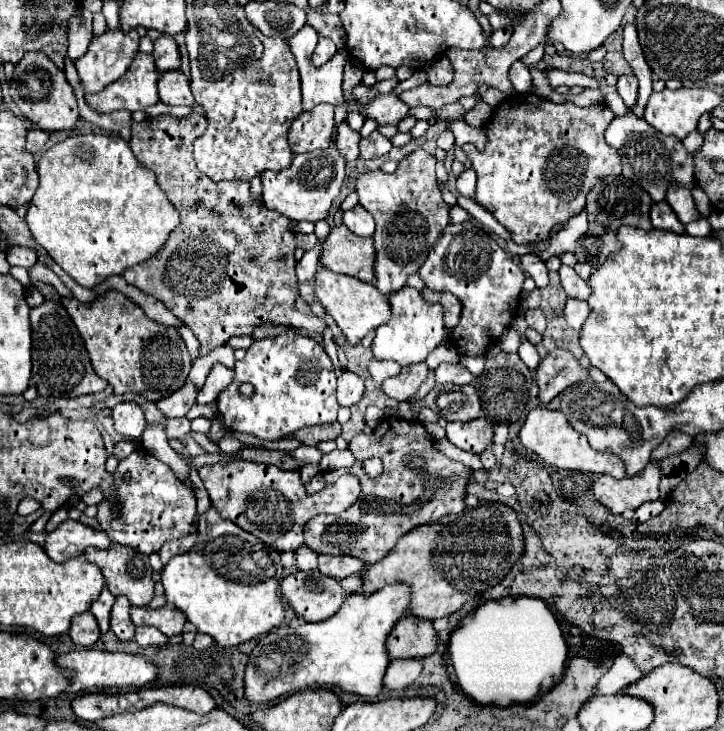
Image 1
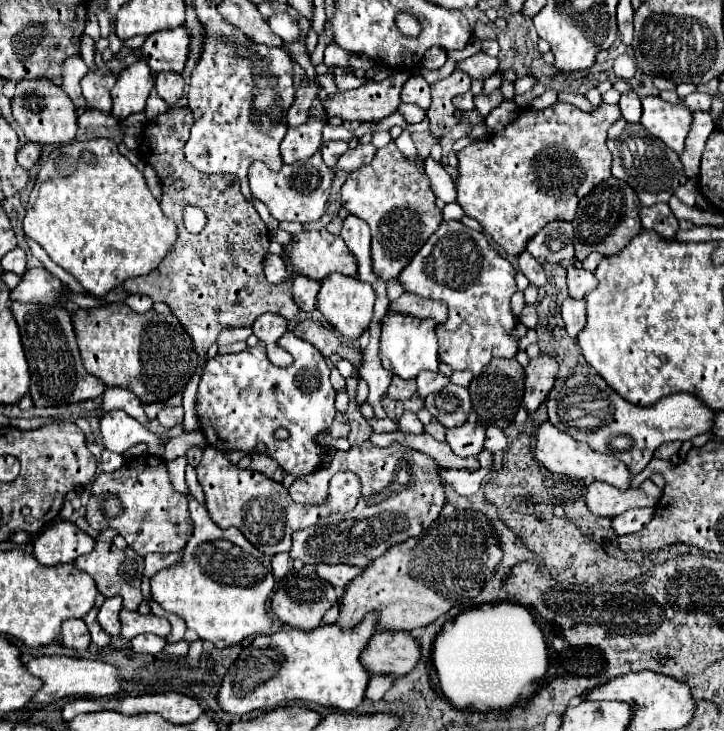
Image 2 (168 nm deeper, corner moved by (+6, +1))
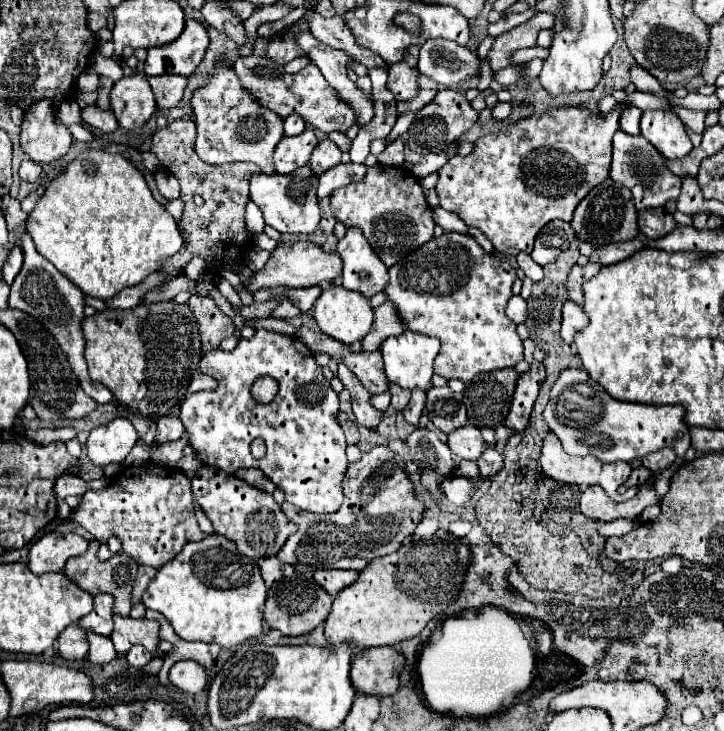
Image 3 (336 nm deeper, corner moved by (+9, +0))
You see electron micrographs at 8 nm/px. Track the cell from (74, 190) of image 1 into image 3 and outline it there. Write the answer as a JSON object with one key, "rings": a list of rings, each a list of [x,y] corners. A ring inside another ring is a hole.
{"rings":[[[87,150],[69,162],[67,168],[49,182],[45,194],[29,212],[25,226],[37,252],[55,264],[77,288],[99,300],[113,298],[119,290],[139,284],[145,276],[159,270],[169,256],[177,254],[183,244],[177,222],[151,196],[143,174],[129,160],[105,150]]]}

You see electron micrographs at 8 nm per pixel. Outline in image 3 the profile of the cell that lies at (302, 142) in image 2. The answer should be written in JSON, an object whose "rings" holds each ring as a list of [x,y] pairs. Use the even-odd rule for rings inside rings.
{"rings":[[[303,130],[297,136],[285,136],[275,148],[275,170],[279,174],[291,174],[299,166],[305,166],[311,158],[317,138],[313,130]]]}

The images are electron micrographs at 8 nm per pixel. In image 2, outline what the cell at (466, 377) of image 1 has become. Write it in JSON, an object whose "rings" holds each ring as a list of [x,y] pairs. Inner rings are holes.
{"rings":[[[422,371],[418,377],[416,377],[416,383],[418,383],[418,397],[426,399],[430,393],[436,393],[438,389],[442,389],[450,379],[440,375],[440,373],[430,373],[430,371]]]}

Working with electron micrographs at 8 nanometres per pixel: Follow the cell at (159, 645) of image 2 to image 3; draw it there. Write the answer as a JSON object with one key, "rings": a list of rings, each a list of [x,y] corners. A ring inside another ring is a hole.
{"rings":[[[135,644],[135,646],[125,654],[125,658],[127,658],[127,662],[129,662],[131,666],[135,666],[135,668],[143,668],[143,666],[153,658],[153,654],[151,654],[145,646]]]}

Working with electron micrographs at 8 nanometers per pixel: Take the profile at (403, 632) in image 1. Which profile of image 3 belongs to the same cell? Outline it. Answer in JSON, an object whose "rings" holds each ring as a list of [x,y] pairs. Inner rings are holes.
{"rings":[[[393,646],[363,648],[351,664],[351,682],[359,692],[375,696],[391,696],[399,688],[399,676],[405,656]]]}

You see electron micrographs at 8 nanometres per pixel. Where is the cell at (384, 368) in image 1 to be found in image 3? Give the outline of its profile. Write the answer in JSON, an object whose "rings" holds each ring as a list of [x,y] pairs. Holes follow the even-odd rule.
{"rings":[[[349,228],[337,244],[337,252],[343,260],[343,286],[347,290],[361,292],[371,298],[389,282],[387,266],[371,250],[367,238],[359,228]]]}

